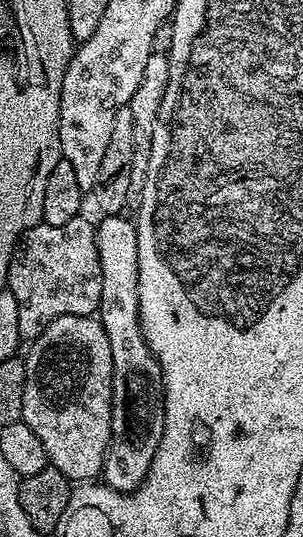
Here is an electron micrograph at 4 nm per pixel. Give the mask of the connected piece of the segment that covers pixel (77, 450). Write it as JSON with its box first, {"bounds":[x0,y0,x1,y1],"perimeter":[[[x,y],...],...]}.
{"bounds":[20,316,114,482],"perimeter":[[[63,316],[52,320],[38,339],[31,341],[28,356],[23,357],[26,386],[22,394],[20,420],[42,442],[48,463],[69,482],[92,482],[104,471],[104,457],[112,441],[112,371],[114,358],[110,356],[110,338],[96,316]]]}

